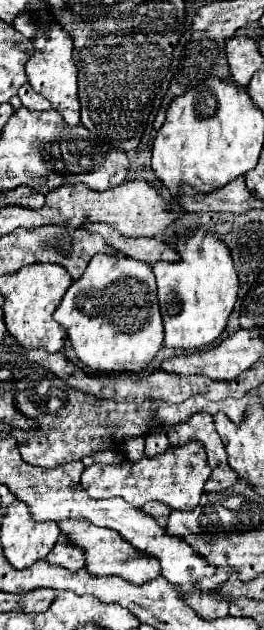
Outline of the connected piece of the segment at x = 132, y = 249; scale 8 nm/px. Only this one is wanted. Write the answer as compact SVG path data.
M88 223L86 229L102 235L110 247L124 253L126 257L144 261L148 265L154 265L158 261L176 261L180 257L172 245L168 245L156 237L136 237L136 239L124 237L124 235L118 235L118 231L114 231L106 223Z

